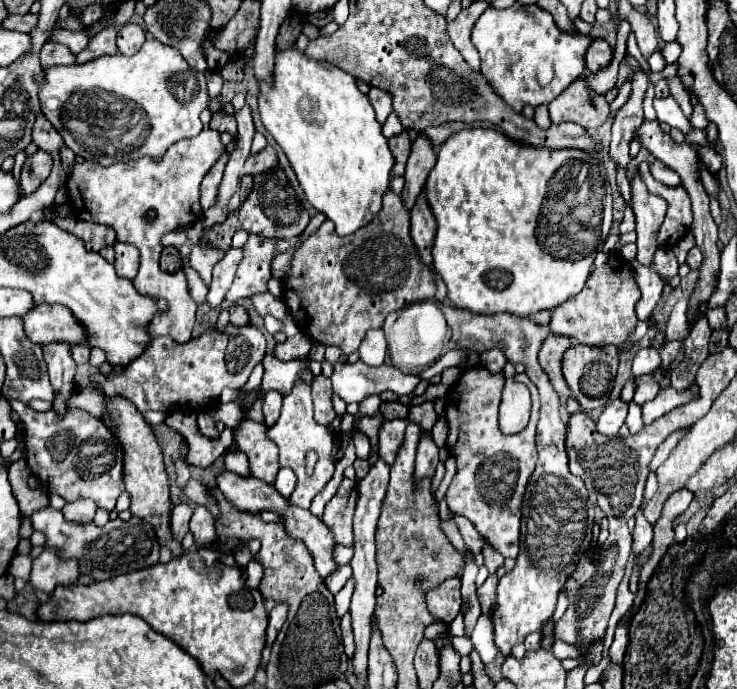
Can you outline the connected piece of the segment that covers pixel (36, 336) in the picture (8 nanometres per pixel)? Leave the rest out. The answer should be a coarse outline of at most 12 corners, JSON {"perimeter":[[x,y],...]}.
{"perimeter":[[36,304],[22,324],[30,342],[86,342],[60,304]]}

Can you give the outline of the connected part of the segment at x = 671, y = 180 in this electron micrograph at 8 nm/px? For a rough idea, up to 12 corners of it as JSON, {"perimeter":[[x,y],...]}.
{"perimeter":[[664,162],[648,164],[654,180],[666,186],[680,184],[680,176]]}

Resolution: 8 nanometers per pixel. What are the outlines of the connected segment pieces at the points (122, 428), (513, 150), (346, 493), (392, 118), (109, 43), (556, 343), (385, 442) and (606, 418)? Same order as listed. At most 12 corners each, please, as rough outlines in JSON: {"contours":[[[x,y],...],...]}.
{"contours":[[[106,398],[102,422],[124,448],[130,512],[160,546],[170,532],[170,482],[154,432],[130,400]],[[494,128],[426,182],[456,308],[578,294],[612,228],[592,154]],[[344,478],[326,504],[324,524],[336,544],[354,544],[356,482]],[[392,112],[382,126],[386,138],[404,130],[398,116]],[[104,28],[76,56],[86,64],[104,54],[116,54],[116,28]],[[550,334],[538,352],[560,398],[570,396],[562,376],[562,354],[570,338]],[[386,420],[378,456],[390,466],[404,440],[408,420]],[[620,398],[596,422],[604,436],[618,436],[628,406]]]}

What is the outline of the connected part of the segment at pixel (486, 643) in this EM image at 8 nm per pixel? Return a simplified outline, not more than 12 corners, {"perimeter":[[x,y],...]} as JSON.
{"perimeter":[[480,616],[470,640],[484,664],[500,654],[490,616]]}

